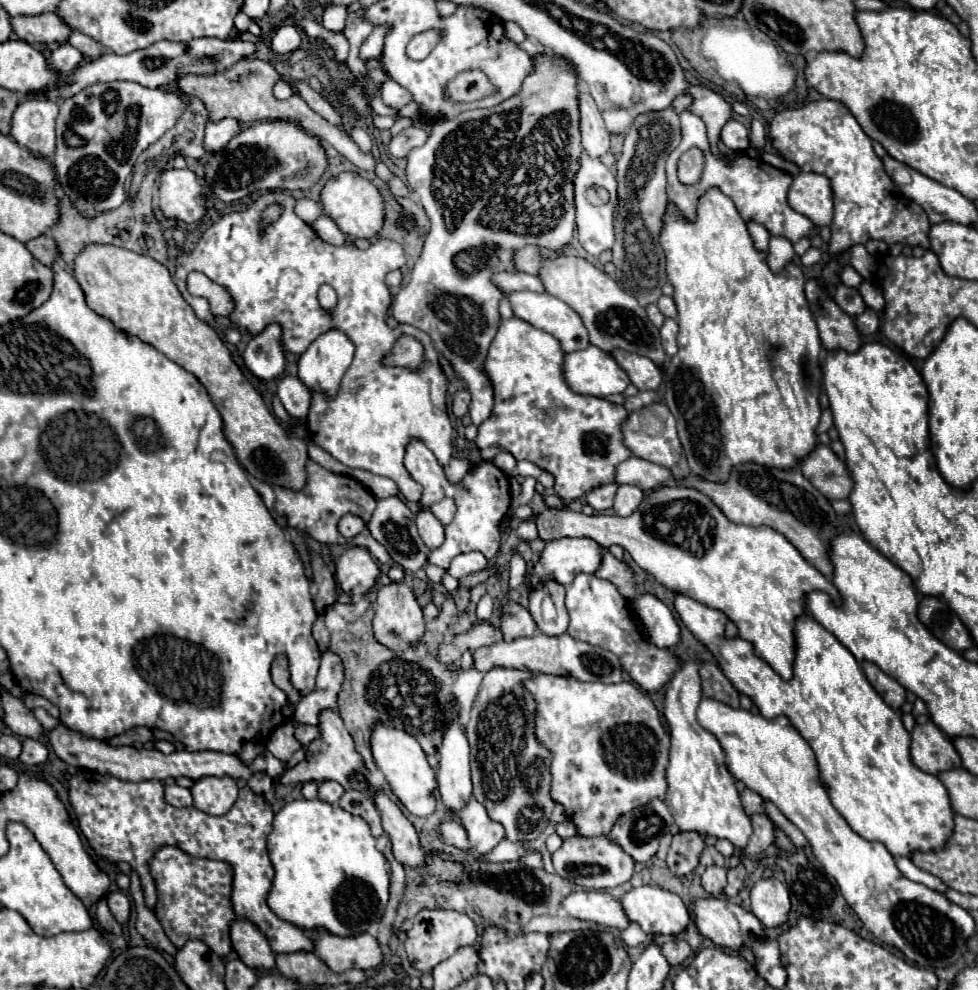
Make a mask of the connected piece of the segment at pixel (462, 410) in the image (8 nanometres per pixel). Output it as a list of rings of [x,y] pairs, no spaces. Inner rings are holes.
[[[458,390],[452,398],[452,412],[456,418],[462,418],[468,412],[468,404],[470,404],[470,394],[466,390]]]

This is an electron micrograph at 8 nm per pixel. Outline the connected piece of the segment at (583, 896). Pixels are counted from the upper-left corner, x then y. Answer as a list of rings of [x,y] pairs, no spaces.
[[[594,890],[572,892],[568,894],[568,898],[564,898],[562,908],[568,916],[578,920],[588,920],[618,930],[624,930],[628,926],[628,918],[620,902],[606,892],[594,892]]]

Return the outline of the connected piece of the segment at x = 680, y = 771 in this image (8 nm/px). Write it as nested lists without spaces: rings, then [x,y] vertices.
[[[688,660],[684,662],[682,670],[670,680],[664,698],[664,718],[670,734],[666,766],[668,792],[664,802],[670,808],[680,832],[694,830],[698,834],[704,832],[716,838],[726,838],[738,850],[742,850],[752,836],[752,824],[742,810],[736,782],[724,766],[724,752],[720,742],[696,720],[696,708],[700,698],[702,688],[698,676],[698,660]]]

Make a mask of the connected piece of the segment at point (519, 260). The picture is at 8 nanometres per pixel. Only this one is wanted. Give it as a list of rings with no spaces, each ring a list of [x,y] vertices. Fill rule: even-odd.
[[[524,246],[520,250],[514,250],[514,256],[512,256],[512,264],[514,264],[516,270],[528,272],[528,274],[534,274],[534,276],[538,274],[542,260],[544,260],[542,252],[534,246]]]

